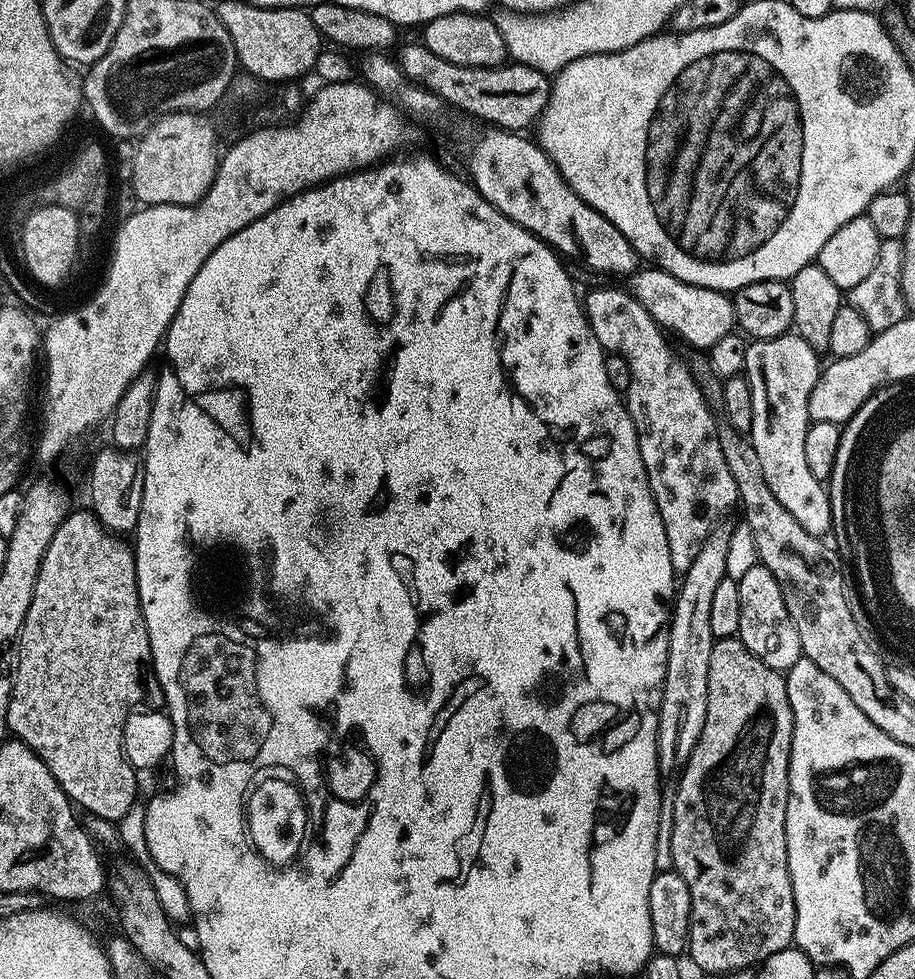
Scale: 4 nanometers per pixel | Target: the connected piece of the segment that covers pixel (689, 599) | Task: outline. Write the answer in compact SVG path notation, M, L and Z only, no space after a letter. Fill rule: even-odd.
M721 519L714 524L711 531L708 532L706 539L699 545L698 555L691 563L691 568L684 574L684 586L678 592L674 602L674 613L669 625L668 654L666 678L664 687L668 690L668 696L706 696L708 693L708 666L710 660L710 650L714 643L714 637L710 630L710 600L714 596L714 589L718 582L727 577L726 559L730 540L736 527L735 521Z

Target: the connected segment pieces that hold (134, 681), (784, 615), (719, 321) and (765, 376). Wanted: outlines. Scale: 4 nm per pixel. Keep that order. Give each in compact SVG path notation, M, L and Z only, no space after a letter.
M91 510L85 512L69 511L64 521L54 530L54 538L50 538L50 546L42 558L42 566L38 570L38 578L34 586L34 598L30 602L30 610L26 610L24 624L20 628L18 648L20 644L20 657L14 664L12 676L12 696L8 700L7 731L17 740L36 751L37 756L50 770L53 778L60 783L60 788L68 795L73 805L85 808L92 816L100 820L120 821L121 818L138 804L136 798L137 769L133 768L127 755L124 753L123 732L129 713L137 707L136 704L144 696L144 675L149 675L152 663L152 651L150 650L150 638L146 630L146 622L140 605L138 594L138 582L136 581L136 554L131 543L127 539L113 534L104 527L96 513Z
M759 562L752 563L738 581L742 598L742 622L738 638L755 656L771 668L787 673L802 658L802 642L798 628L791 620L789 601L784 601L785 589L770 570Z
M646 266L633 272L627 277L626 290L658 325L680 332L686 341L700 347L700 350L709 349L714 342L733 331L735 316L727 293L688 284L658 266Z
M795 334L770 337L768 340L753 339L748 345L746 362L743 371L752 387L752 426L750 441L756 451L756 462L762 482L790 510L798 522L813 534L827 533L832 527L831 502L829 489L821 480L810 474L810 466L806 462L806 430L810 423L808 418L808 399L818 382L822 371L821 357L810 345Z

